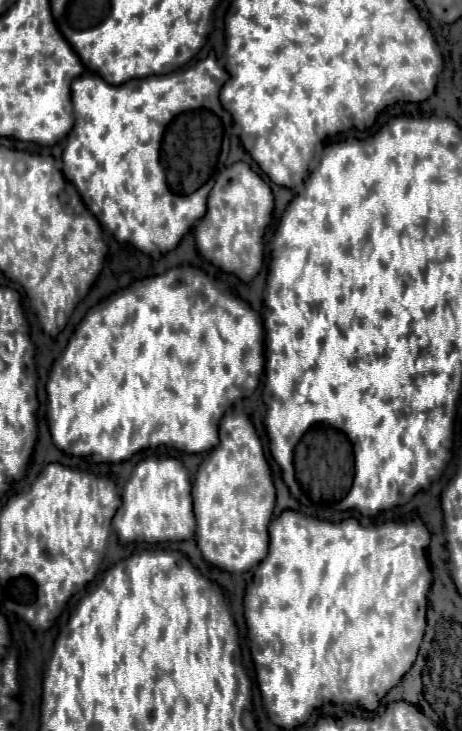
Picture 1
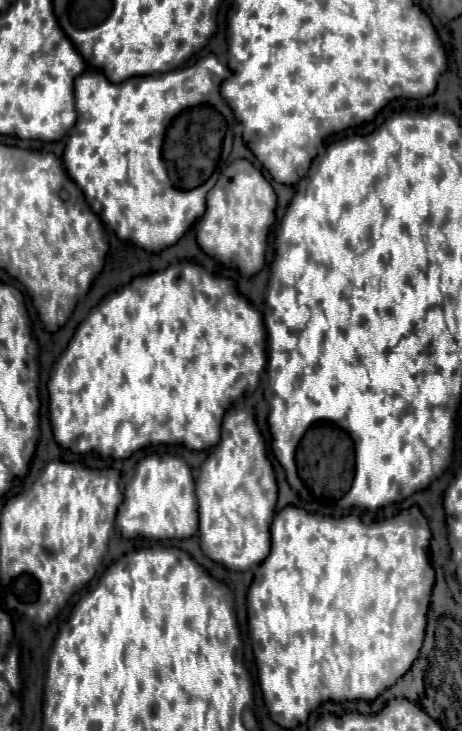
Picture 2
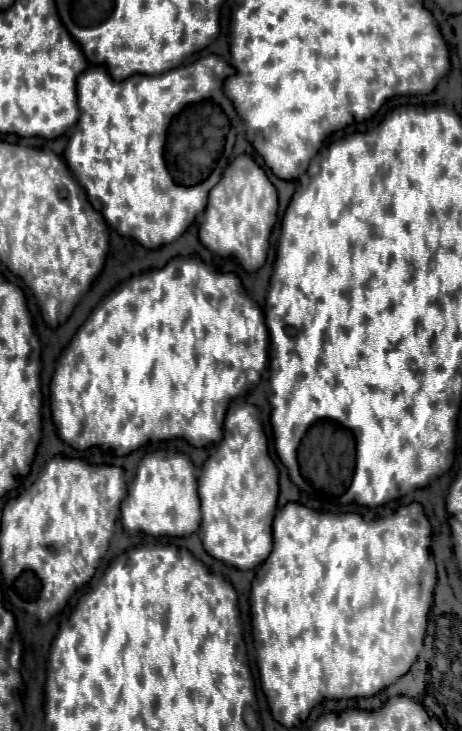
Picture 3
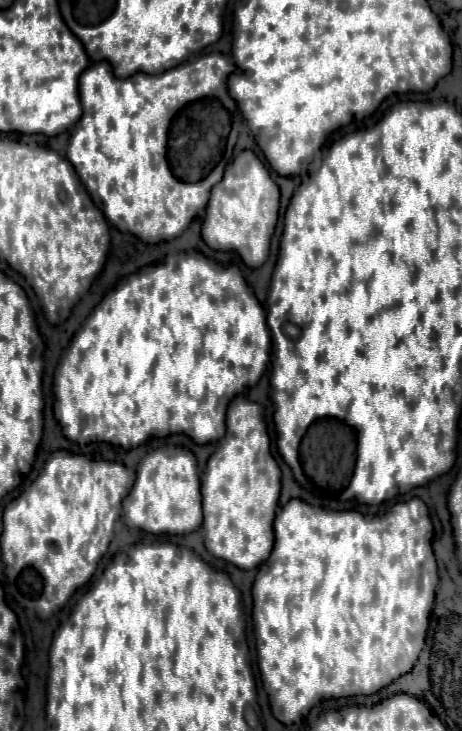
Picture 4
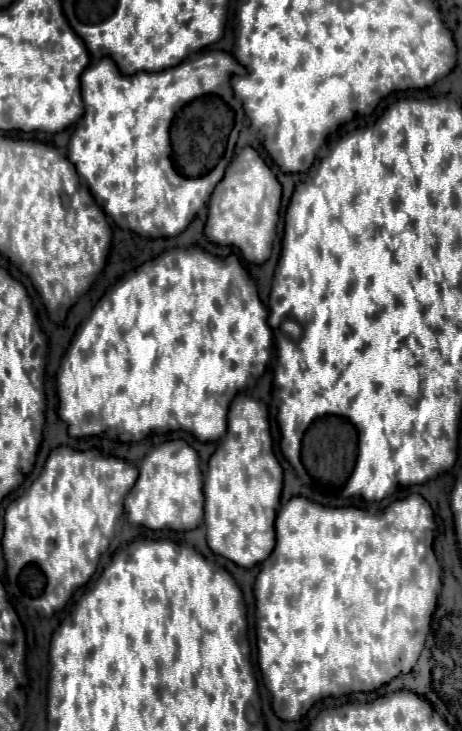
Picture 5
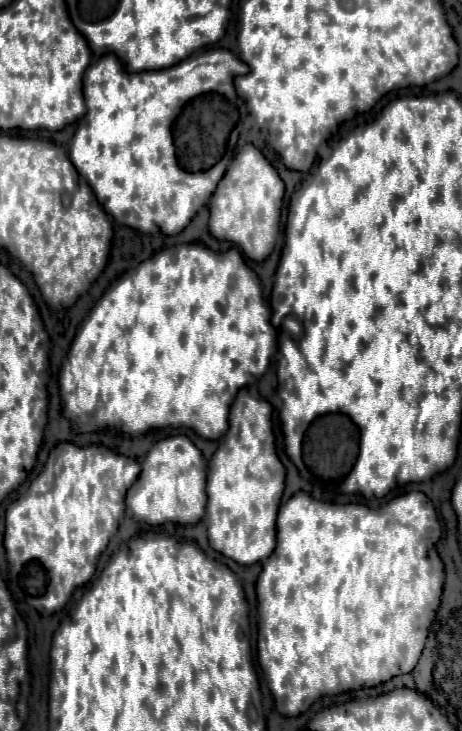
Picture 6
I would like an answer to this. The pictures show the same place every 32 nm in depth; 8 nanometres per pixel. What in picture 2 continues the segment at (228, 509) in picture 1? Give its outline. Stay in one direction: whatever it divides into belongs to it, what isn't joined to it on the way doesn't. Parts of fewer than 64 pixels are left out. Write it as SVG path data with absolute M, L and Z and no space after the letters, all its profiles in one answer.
M230 408L222 422L222 440L210 452L196 476L198 534L202 552L228 570L242 572L268 556L270 522L276 506L276 476L266 456L254 412Z

